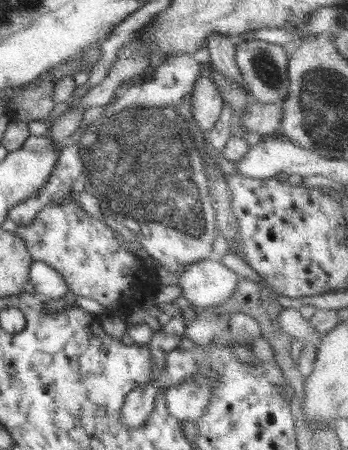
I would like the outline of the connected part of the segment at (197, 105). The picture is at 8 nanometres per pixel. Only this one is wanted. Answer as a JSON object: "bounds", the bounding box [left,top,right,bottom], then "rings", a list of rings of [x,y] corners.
{"bounds":[191,74,223,132],"rings":[[[200,74],[191,92],[191,113],[202,132],[213,127],[221,115],[223,105],[216,83],[209,76]]]}

